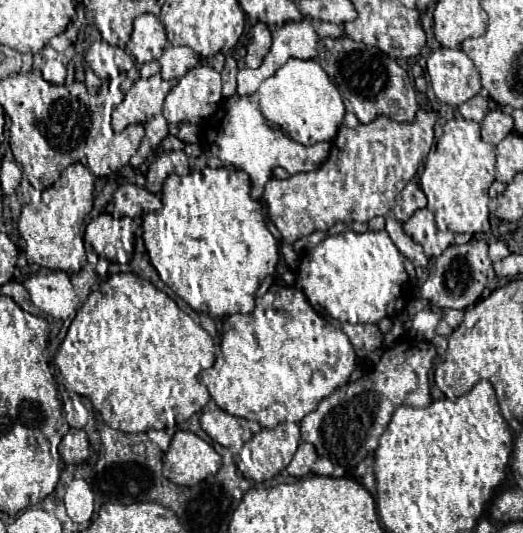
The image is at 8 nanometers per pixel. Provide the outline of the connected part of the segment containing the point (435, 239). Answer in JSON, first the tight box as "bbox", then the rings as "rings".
{"bbox":[402,208,454,258],"rings":[[[426,208],[414,212],[414,216],[408,222],[404,222],[402,228],[414,242],[418,242],[424,248],[424,254],[428,258],[440,256],[454,242],[454,234],[438,230],[434,214]]]}

